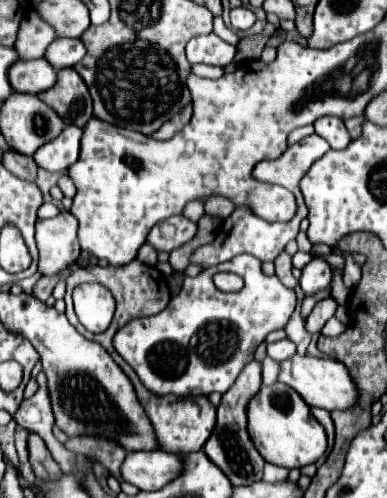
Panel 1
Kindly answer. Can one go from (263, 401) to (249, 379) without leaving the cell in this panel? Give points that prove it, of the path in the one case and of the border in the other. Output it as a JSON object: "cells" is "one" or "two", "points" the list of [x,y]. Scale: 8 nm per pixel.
{"cells":"two","points":[[263,385],[261,385],[260,391],[248,402],[247,429],[256,450],[264,458],[265,463]]}

